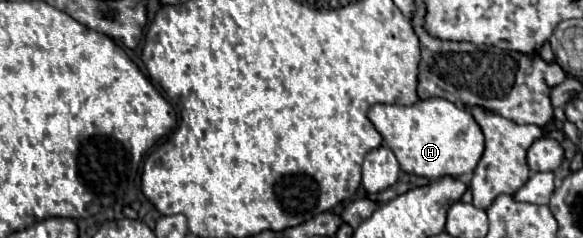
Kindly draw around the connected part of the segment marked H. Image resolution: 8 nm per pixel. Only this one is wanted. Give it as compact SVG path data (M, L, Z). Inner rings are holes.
M432 97L418 99L414 105L372 105L368 119L382 135L386 145L400 161L400 169L428 179L444 175L462 177L472 173L484 151L484 135L466 109L458 109L454 103Z

